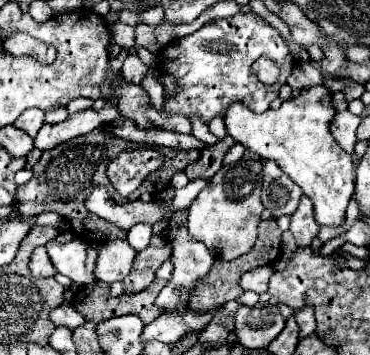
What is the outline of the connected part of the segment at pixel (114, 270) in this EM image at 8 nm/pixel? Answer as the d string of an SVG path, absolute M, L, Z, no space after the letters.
M125 240L105 242L99 248L99 258L95 264L95 276L101 282L113 284L123 280L131 272L131 264L135 258L135 250Z

